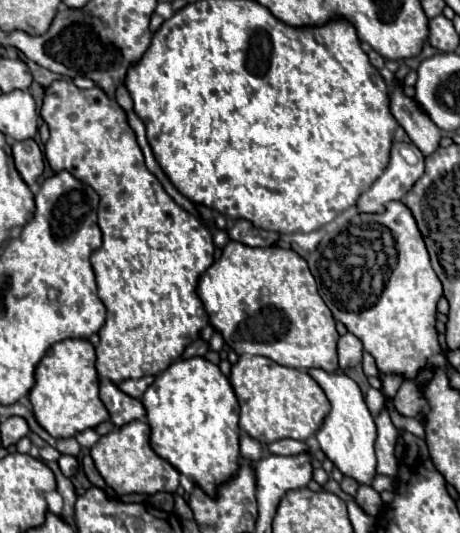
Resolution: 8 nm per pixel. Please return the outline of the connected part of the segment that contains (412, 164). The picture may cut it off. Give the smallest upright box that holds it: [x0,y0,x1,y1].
[358,142,424,213]

